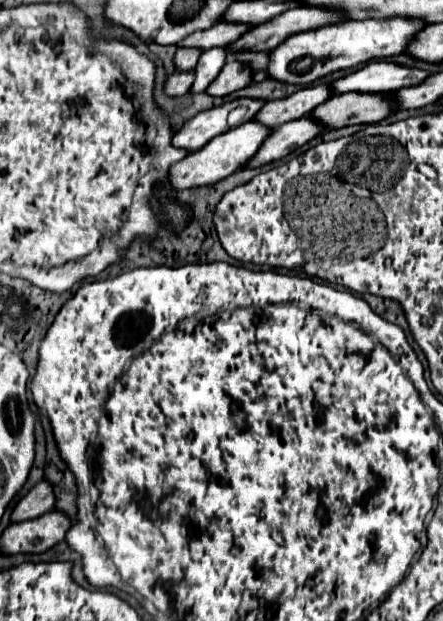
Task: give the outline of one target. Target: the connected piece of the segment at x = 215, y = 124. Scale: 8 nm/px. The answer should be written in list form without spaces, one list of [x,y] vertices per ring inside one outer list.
[[[239,98],[233,102],[227,102],[223,106],[199,112],[195,118],[187,120],[175,134],[173,134],[173,146],[179,146],[183,150],[199,150],[203,148],[211,138],[223,134],[229,130],[227,126],[227,112],[231,112],[233,108],[243,106],[247,112],[241,118],[241,122],[249,122],[249,118],[253,118],[259,108],[263,106],[263,100],[251,100],[251,98]]]

